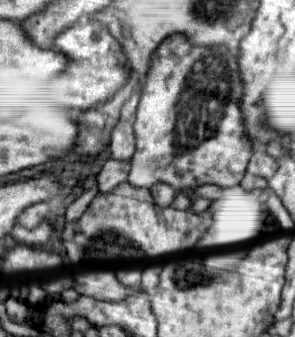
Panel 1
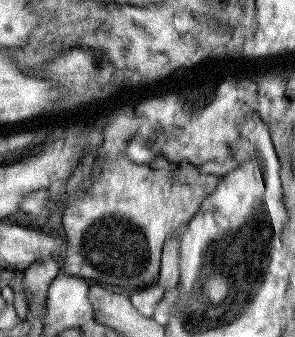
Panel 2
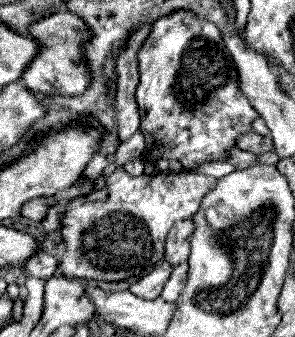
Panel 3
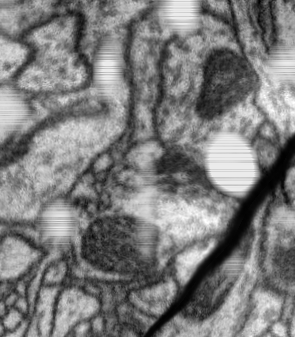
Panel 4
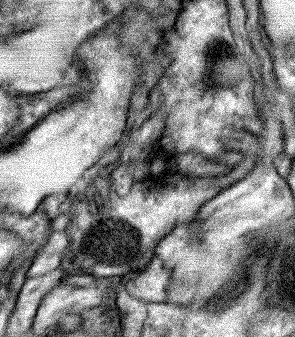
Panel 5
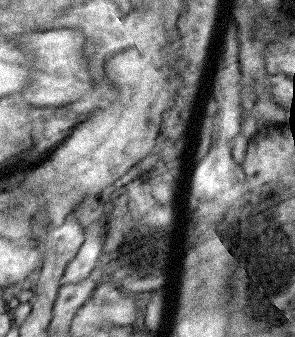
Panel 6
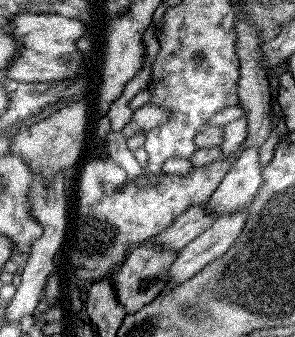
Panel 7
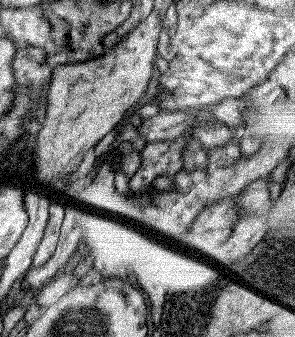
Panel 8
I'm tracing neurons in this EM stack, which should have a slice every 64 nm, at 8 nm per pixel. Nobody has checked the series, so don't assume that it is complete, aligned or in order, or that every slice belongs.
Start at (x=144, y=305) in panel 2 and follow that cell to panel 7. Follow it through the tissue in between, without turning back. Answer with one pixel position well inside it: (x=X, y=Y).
(x=142, y=280)

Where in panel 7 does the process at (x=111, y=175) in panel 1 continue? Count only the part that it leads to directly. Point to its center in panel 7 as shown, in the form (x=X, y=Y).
(x=149, y=116)

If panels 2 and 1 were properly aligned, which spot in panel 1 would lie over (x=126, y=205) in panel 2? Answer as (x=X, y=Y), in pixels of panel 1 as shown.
(x=125, y=220)

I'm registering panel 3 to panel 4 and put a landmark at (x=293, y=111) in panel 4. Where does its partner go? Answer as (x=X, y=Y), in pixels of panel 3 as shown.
(x=282, y=107)

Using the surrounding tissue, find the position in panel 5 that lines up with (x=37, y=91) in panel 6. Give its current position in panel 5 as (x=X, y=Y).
(x=12, y=82)

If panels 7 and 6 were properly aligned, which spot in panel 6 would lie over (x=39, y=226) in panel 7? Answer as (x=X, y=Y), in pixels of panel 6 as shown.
(x=52, y=241)

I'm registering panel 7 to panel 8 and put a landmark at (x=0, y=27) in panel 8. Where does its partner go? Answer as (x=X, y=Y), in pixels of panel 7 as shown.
(x=52, y=5)

